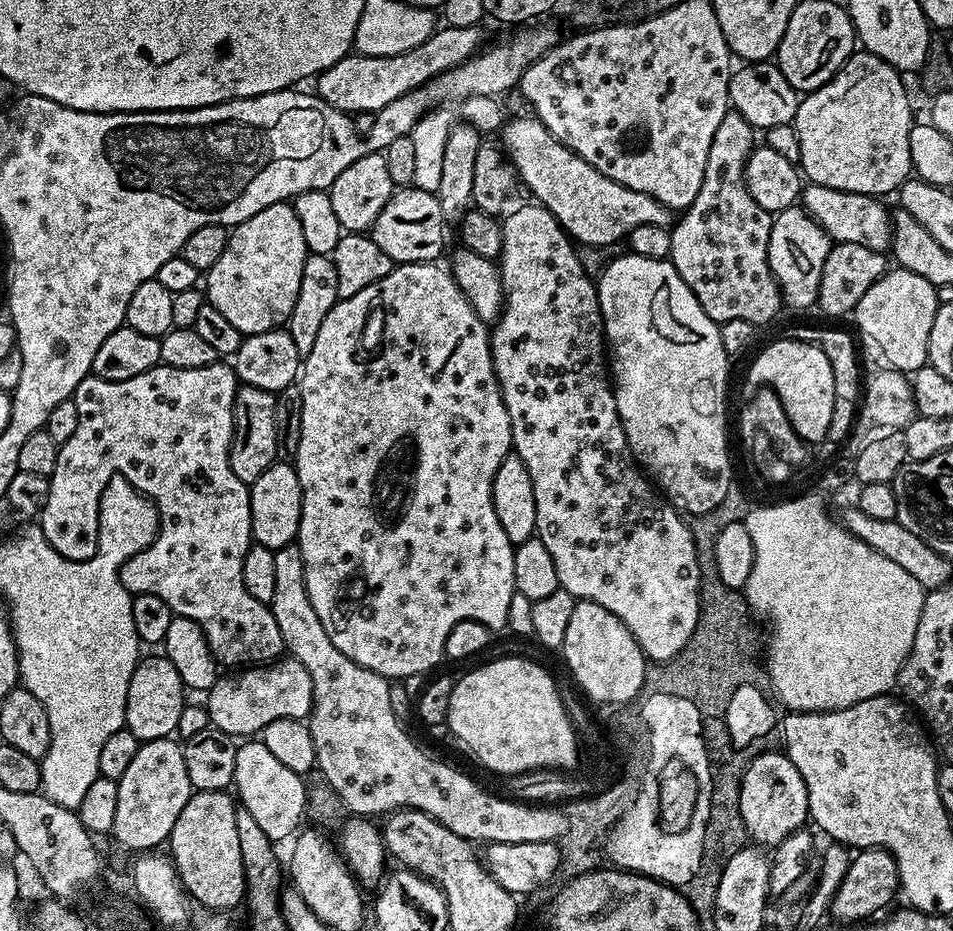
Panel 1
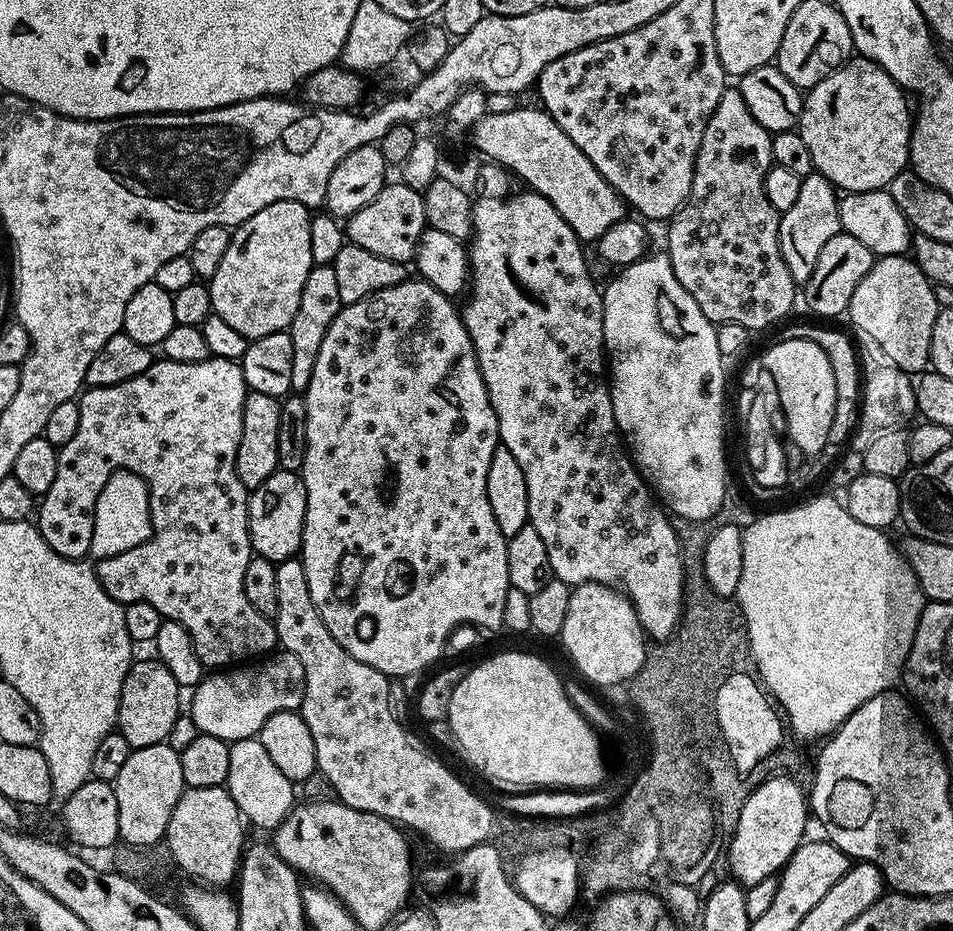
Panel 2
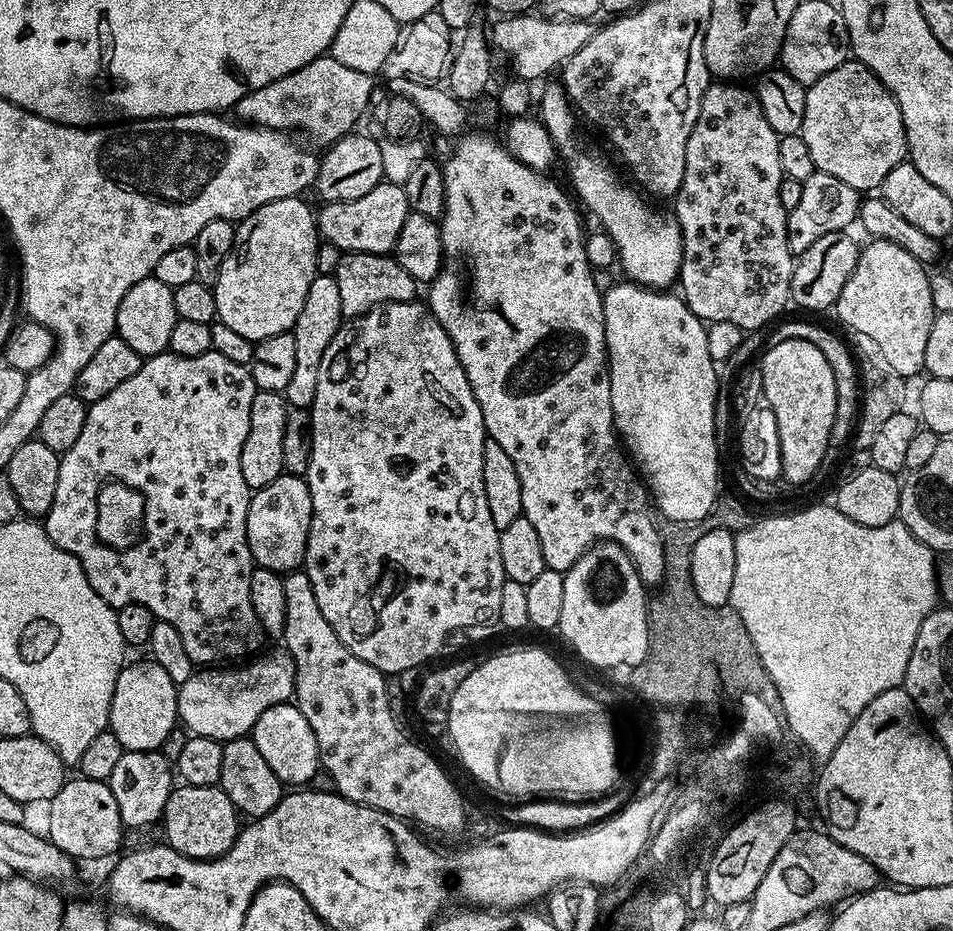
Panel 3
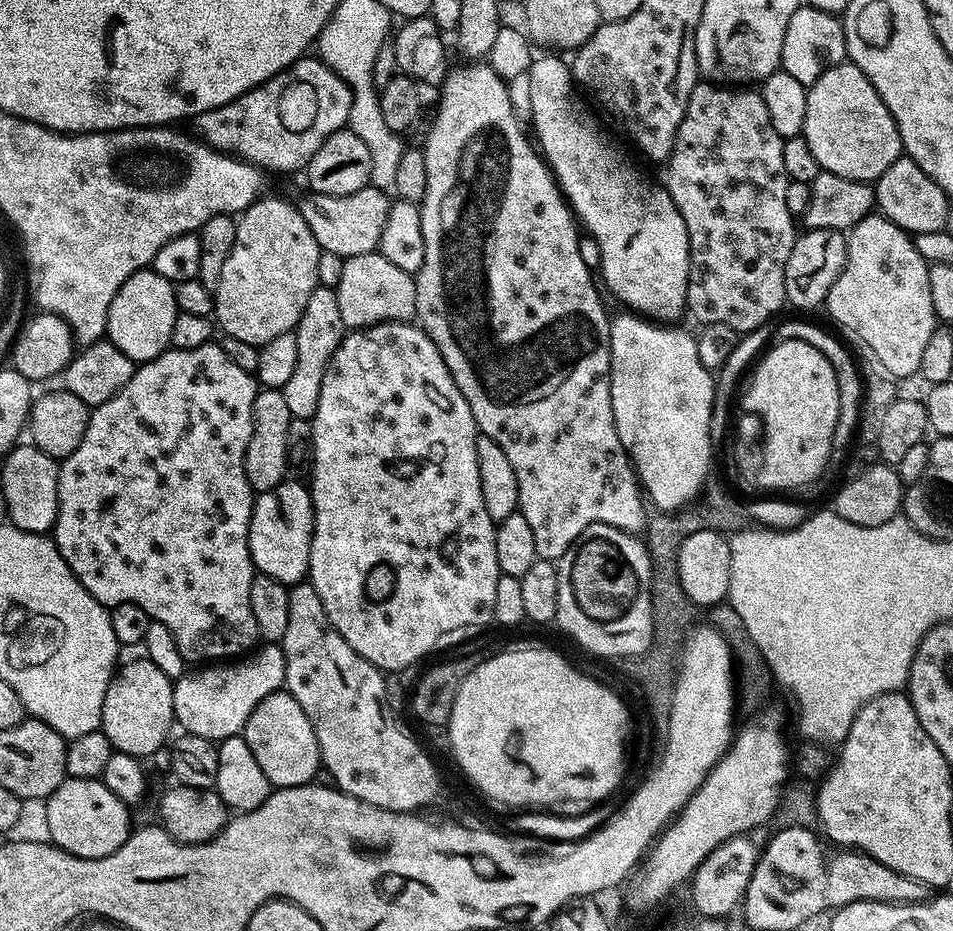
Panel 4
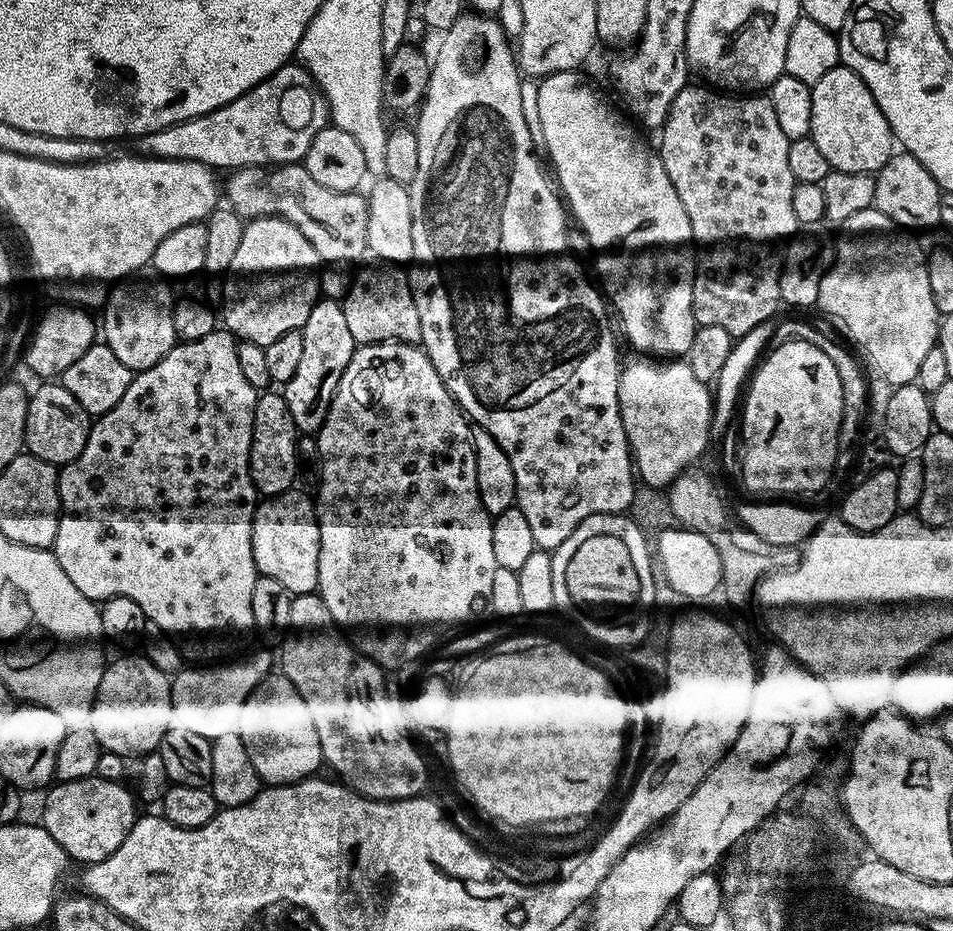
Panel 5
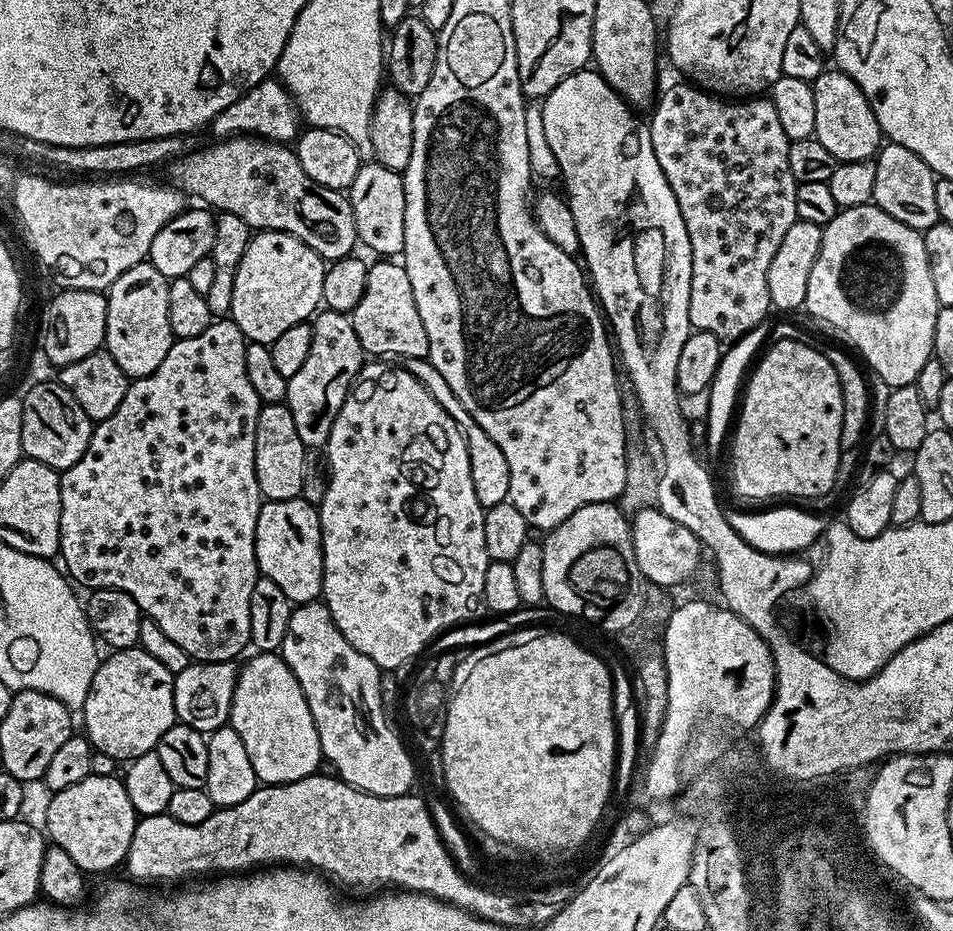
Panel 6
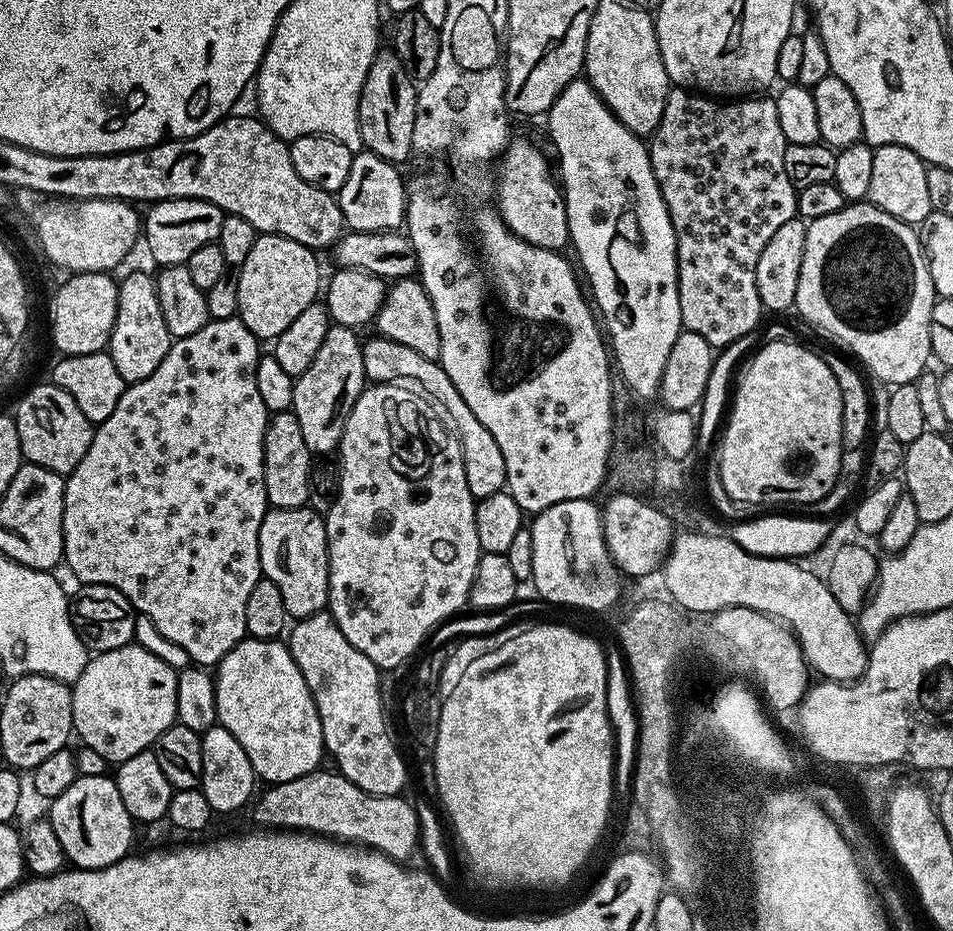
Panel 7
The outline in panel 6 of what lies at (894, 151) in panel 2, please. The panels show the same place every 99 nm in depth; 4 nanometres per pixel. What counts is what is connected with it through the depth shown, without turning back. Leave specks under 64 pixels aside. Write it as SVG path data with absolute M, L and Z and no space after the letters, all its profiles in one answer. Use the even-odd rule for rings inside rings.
M825 70L817 80L811 81L811 85L814 90L814 139L822 142L838 162L873 159L882 147L882 133L872 101L862 94L854 78L839 70Z

